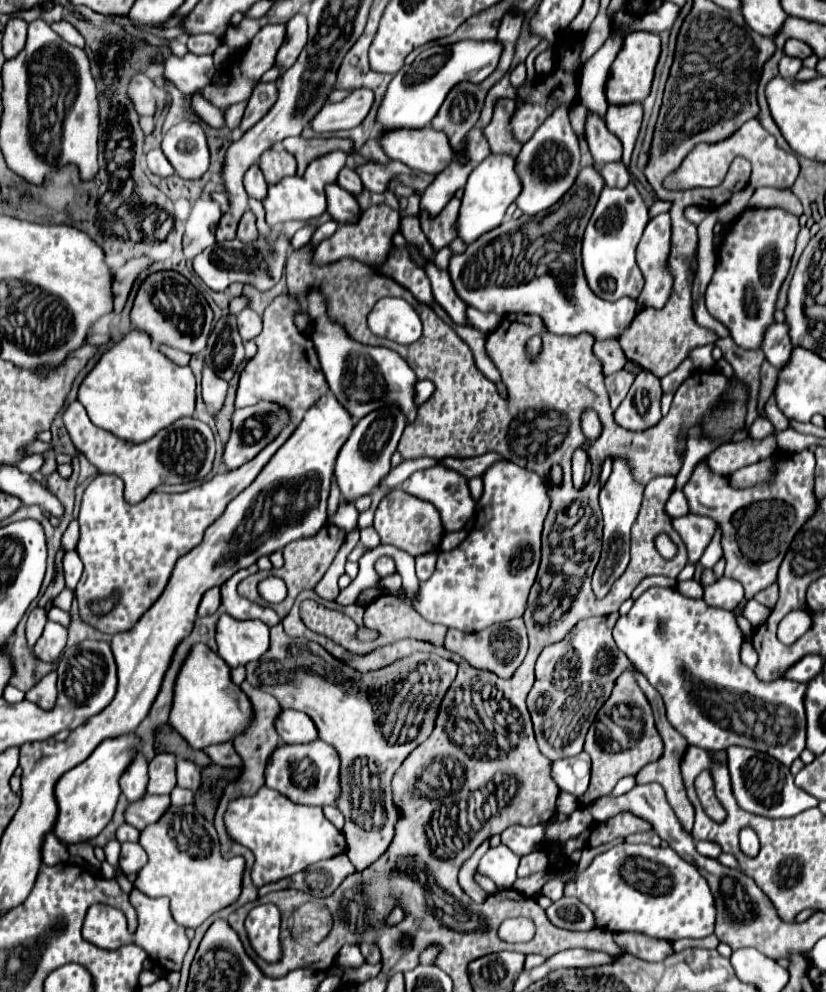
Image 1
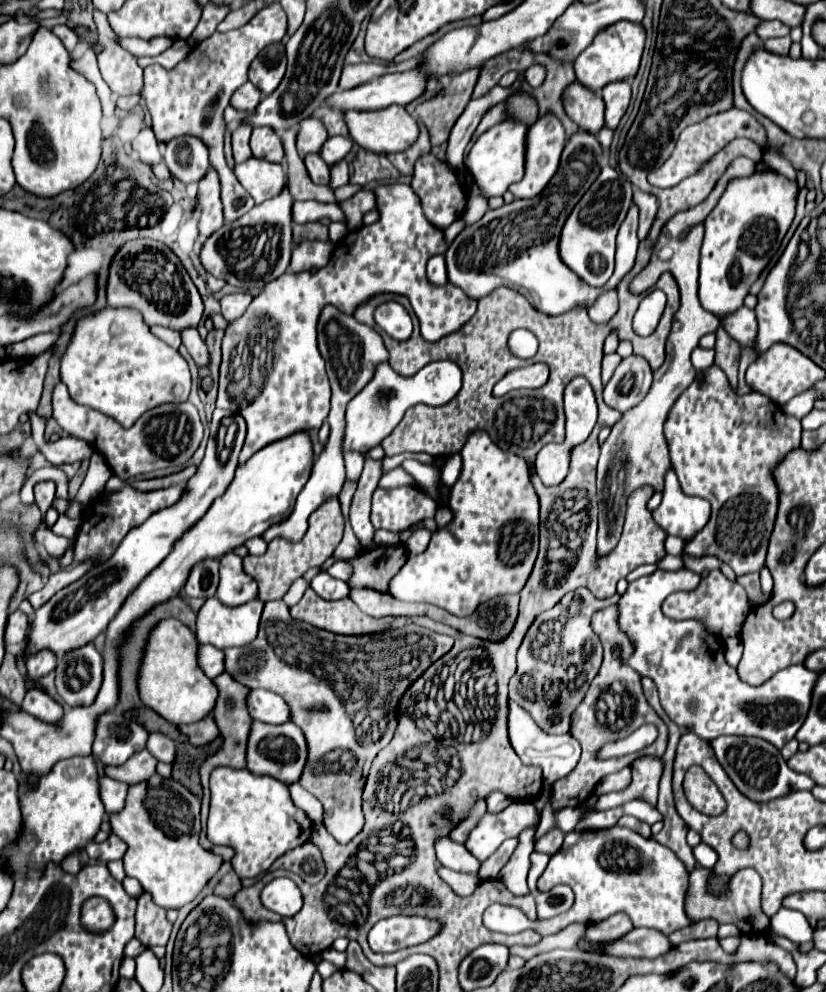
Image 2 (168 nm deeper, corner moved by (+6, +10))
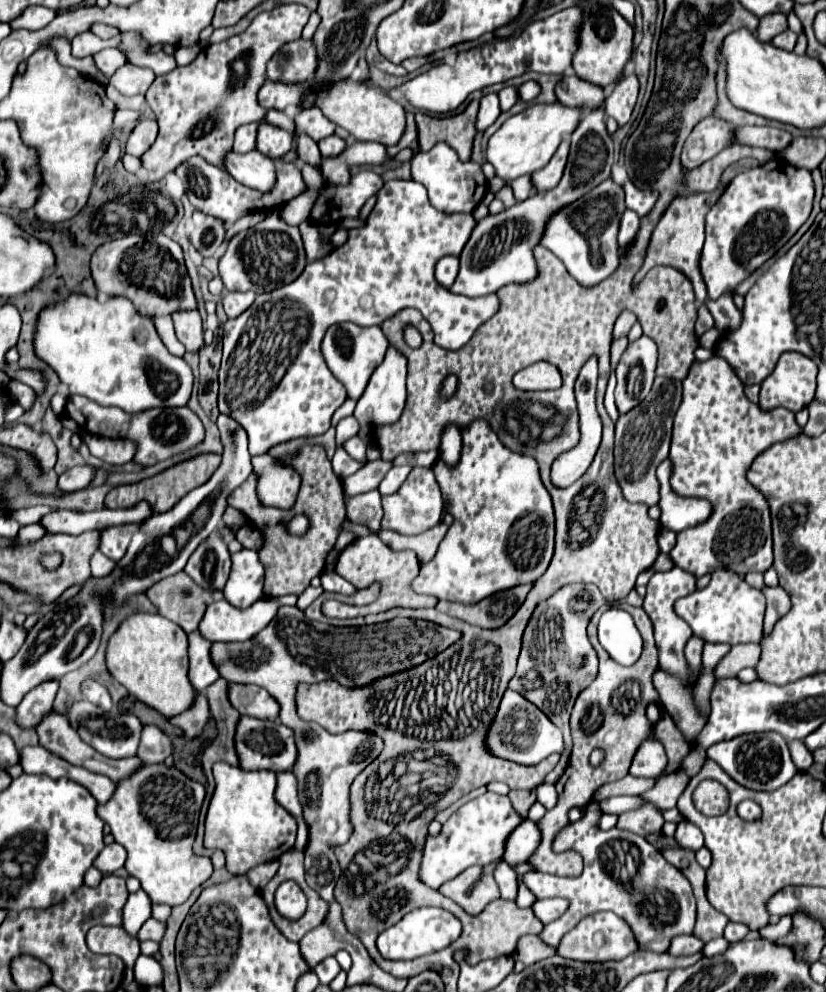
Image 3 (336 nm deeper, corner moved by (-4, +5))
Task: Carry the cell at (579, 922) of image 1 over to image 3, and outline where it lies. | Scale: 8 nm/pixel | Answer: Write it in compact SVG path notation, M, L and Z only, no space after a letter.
M546 898L546 900L536 900L532 904L532 910L536 914L536 918L542 922L542 924L548 924L552 920L556 920L558 916L562 916L566 912L566 904L568 900L564 898Z

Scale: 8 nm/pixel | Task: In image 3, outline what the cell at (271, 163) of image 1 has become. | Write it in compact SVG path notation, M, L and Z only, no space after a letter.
M262 122L258 126L258 136L256 136L258 152L262 152L264 156L268 156L272 160L278 160L286 152L290 152L290 148L292 148L292 136L286 130L272 126L268 122Z

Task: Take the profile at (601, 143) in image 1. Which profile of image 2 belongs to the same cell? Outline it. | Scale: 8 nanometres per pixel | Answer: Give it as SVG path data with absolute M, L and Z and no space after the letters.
M572 83L564 91L564 107L568 117L588 133L600 133L604 129L604 101L598 93L580 83Z

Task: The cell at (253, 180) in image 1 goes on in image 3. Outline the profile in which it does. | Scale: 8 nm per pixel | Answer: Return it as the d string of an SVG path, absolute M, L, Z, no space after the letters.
M244 124L236 130L236 136L234 136L234 152L238 154L244 154L244 152L250 152L256 148L256 130L258 130L258 124Z

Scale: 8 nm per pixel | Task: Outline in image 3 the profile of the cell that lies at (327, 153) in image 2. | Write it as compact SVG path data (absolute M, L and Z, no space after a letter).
M332 134L330 138L322 138L322 142L318 142L318 148L320 148L322 158L332 158L332 156L338 156L346 148L346 142L338 138L336 134Z

